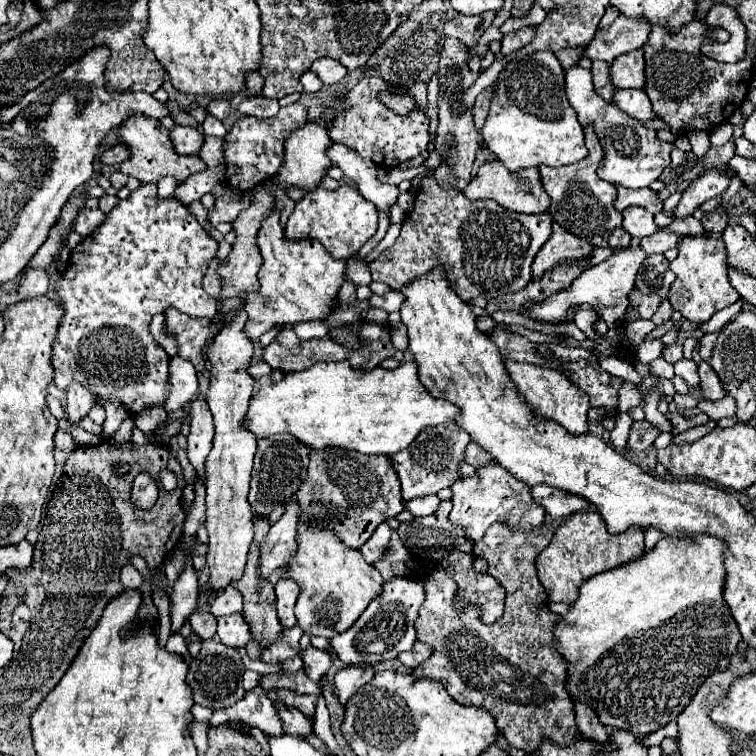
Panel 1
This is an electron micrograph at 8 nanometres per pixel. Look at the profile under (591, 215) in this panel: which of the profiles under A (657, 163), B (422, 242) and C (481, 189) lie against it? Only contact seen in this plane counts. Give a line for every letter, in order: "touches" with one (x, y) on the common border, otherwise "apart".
A: touches (602, 157)
B: touches (551, 215)
C: touches (544, 187)

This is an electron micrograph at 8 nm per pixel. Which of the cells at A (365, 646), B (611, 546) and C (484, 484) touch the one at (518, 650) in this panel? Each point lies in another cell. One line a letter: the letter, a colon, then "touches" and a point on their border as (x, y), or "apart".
A: touches (421, 607)
B: touches (536, 568)
C: touches (508, 524)

